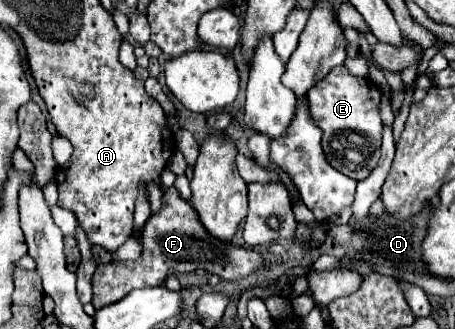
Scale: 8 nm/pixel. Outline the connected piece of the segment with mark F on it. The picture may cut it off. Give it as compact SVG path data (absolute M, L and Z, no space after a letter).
M175 186L167 188L163 194L163 206L153 214L143 230L143 254L137 262L115 262L99 264L93 274L93 306L103 308L127 296L135 288L159 286L165 282L167 274L173 272L195 272L203 268L207 274L217 274L223 280L243 280L249 274L267 268L263 256L251 248L235 246L233 242L217 242L215 236L207 234L205 226L199 222L195 208L181 198Z

